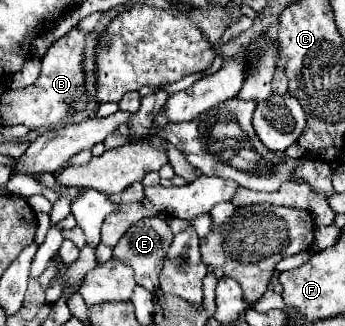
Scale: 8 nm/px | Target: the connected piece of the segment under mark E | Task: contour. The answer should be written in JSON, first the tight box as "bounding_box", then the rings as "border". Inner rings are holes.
{"bounding_box":[113,218,173,292],"border":[[[145,218],[137,224],[133,224],[117,242],[113,248],[113,256],[121,258],[123,262],[129,262],[129,266],[135,270],[137,284],[145,286],[147,290],[155,292],[159,288],[159,272],[161,272],[161,260],[165,258],[165,250],[169,248],[169,242],[173,240],[173,232],[169,224],[163,218]]]}

